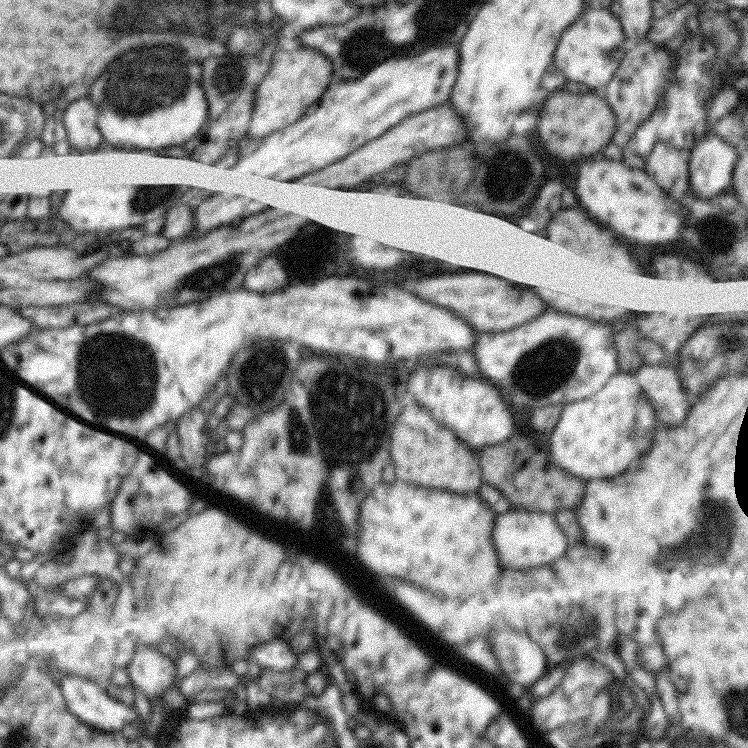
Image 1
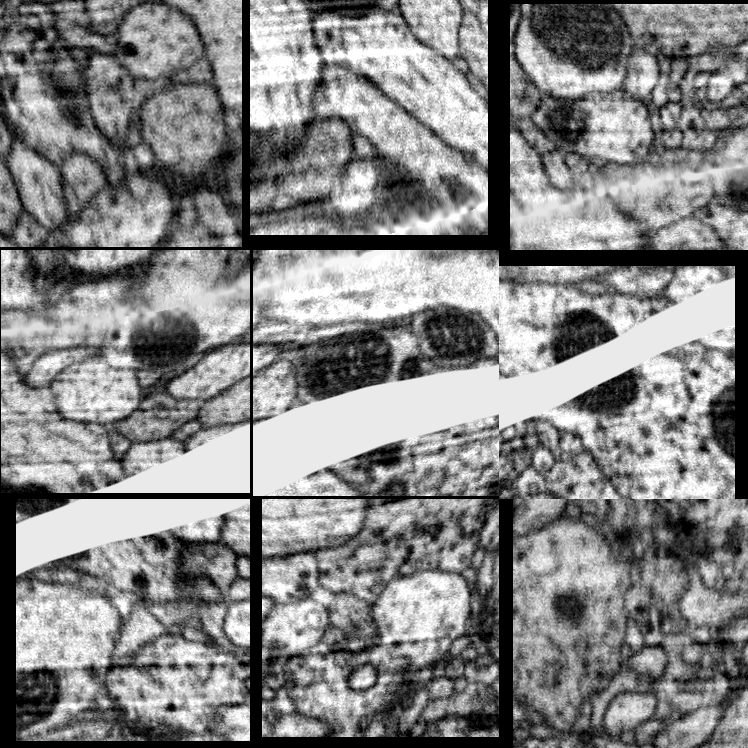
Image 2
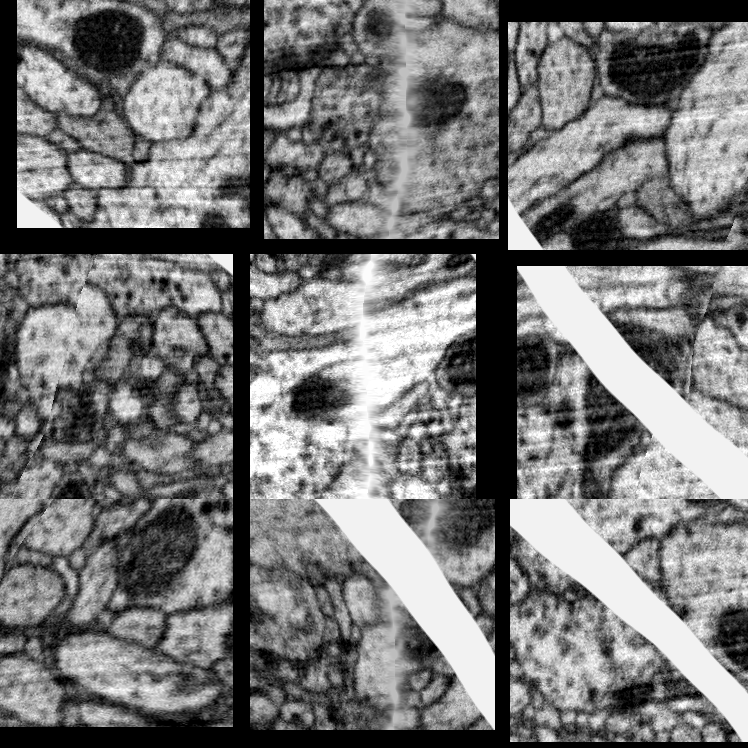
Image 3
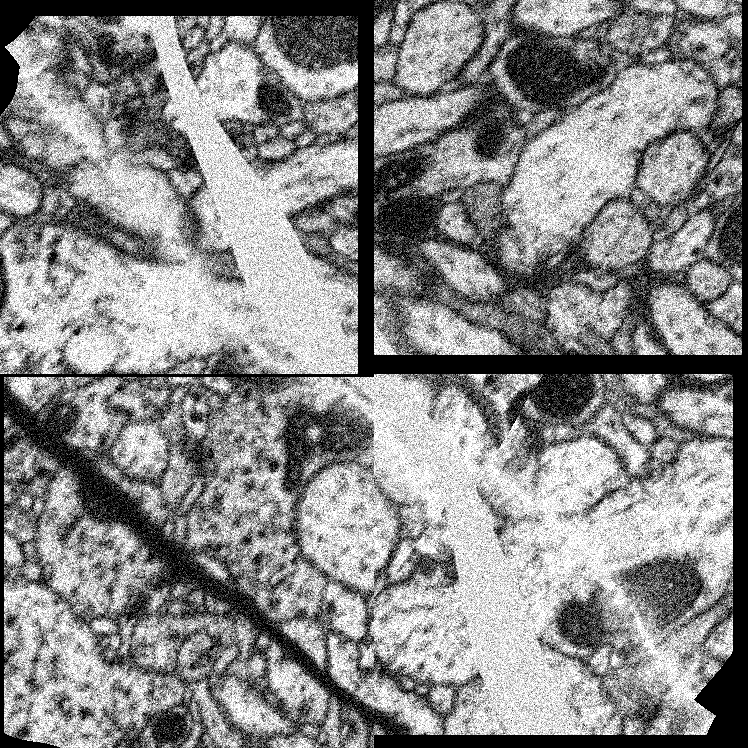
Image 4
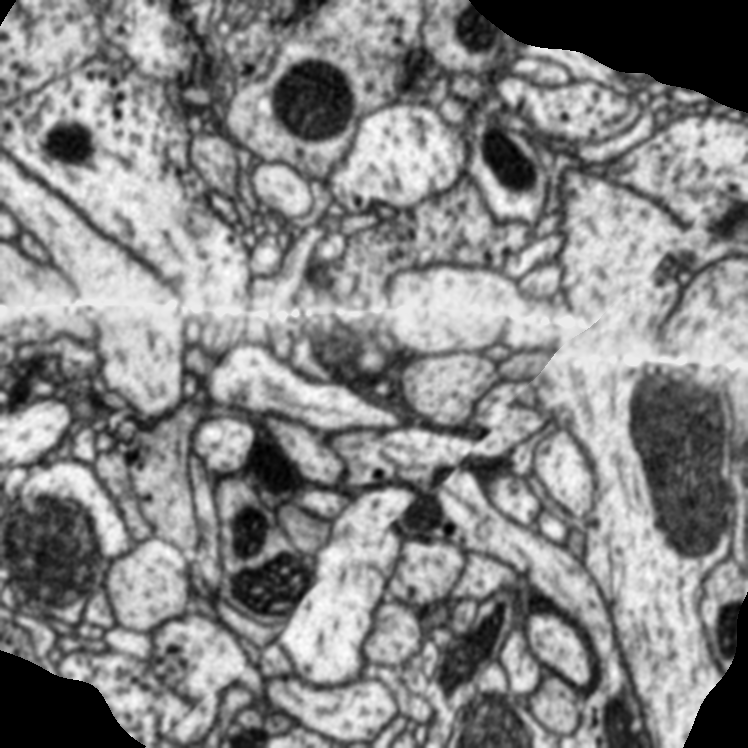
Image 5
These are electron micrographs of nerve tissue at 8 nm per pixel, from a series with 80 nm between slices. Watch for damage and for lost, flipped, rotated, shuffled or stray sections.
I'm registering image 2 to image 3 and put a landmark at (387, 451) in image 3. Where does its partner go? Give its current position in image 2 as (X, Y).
(551, 467)

